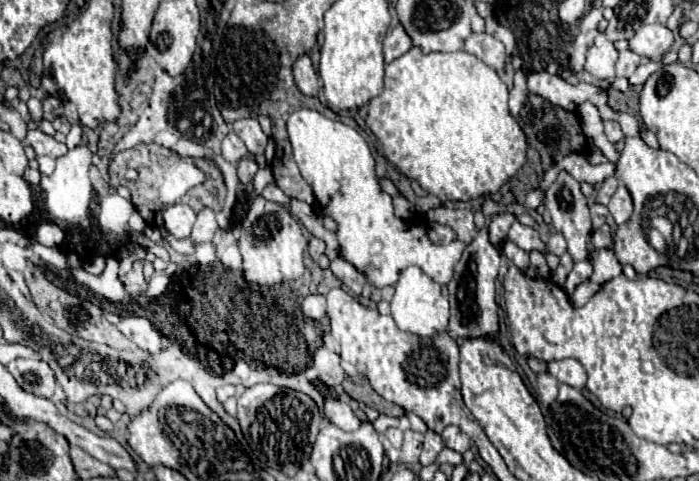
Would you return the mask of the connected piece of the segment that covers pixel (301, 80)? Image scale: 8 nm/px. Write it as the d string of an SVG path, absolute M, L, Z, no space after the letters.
M301 55L295 61L293 67L295 73L295 83L299 87L299 91L306 96L316 97L319 93L319 77L313 69L313 64L309 55Z

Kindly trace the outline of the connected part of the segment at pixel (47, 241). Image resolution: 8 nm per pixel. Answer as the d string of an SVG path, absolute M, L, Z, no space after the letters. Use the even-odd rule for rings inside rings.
M43 223L43 225L37 227L35 232L35 239L39 243L47 245L47 247L61 245L63 243L63 237L65 237L65 233L57 225L53 225L53 223Z

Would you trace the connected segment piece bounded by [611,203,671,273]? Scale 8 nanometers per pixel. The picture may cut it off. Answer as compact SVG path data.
M635 203L635 215L633 219L629 219L627 223L619 225L615 237L613 237L613 251L617 253L619 261L625 265L633 265L637 273L647 273L649 269L657 267L657 265L665 265L665 263L671 263L667 261L667 255L661 255L657 253L649 241L647 241L647 235L643 231L643 225L641 225L641 215L645 209L645 203Z

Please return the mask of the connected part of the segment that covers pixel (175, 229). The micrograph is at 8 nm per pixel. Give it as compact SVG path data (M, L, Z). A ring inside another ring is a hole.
M177 203L167 207L163 213L163 227L177 239L189 237L193 223L195 223L195 211L189 205Z

